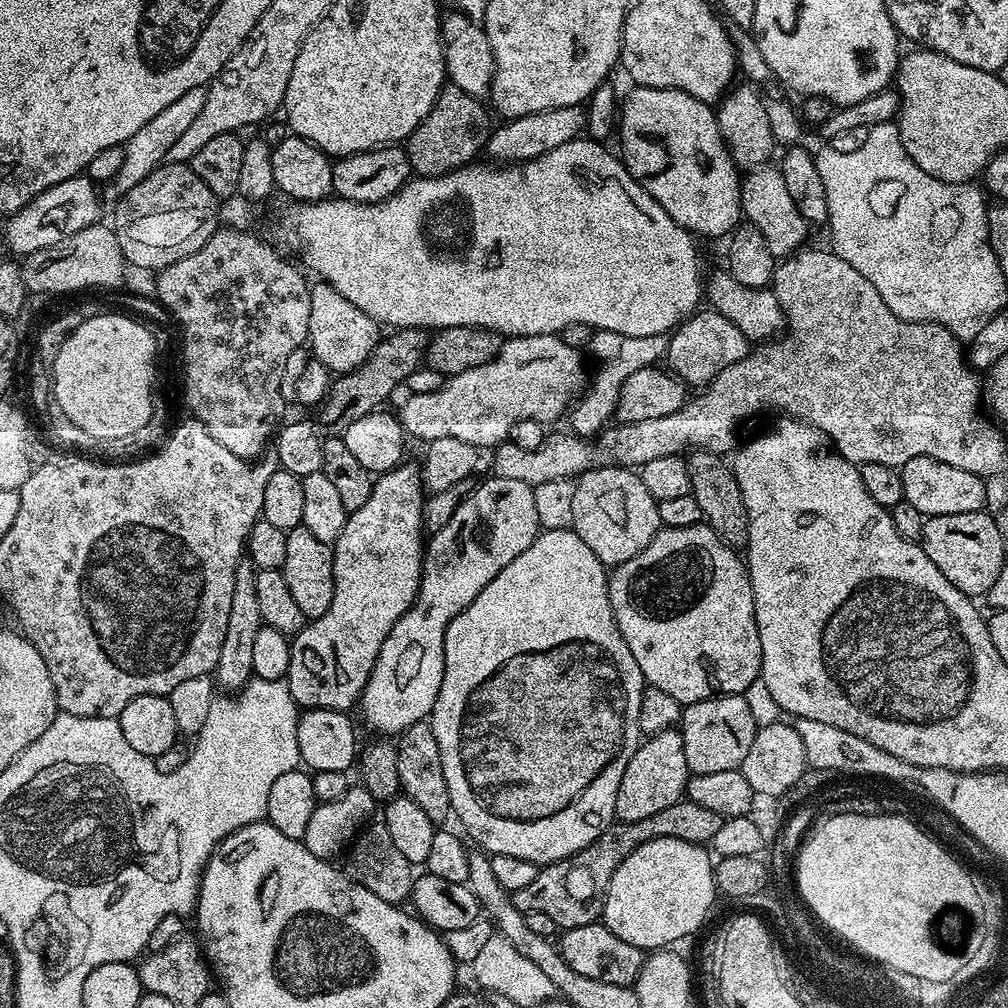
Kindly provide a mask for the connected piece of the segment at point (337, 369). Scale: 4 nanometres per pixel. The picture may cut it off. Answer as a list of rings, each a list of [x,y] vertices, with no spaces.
[[[326,282],[311,285],[307,343],[310,345],[311,355],[324,363],[333,374],[349,372],[362,366],[362,362],[366,362],[366,358],[381,338],[381,325],[377,324],[374,318],[370,318],[370,314],[358,310],[354,302],[338,294],[334,286]]]

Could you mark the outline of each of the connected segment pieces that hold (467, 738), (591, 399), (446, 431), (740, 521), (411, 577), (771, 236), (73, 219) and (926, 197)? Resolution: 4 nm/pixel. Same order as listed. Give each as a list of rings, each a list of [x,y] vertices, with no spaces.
[[[549,528],[541,531],[529,548],[522,550],[522,554],[518,554],[518,558],[514,558],[514,562],[510,562],[510,566],[506,566],[506,570],[502,570],[498,574],[498,578],[494,578],[494,582],[490,582],[490,586],[486,586],[486,590],[482,590],[482,594],[478,594],[478,598],[474,598],[474,602],[470,602],[470,606],[466,606],[466,610],[459,612],[448,624],[448,629],[444,635],[442,686],[438,690],[438,698],[432,707],[430,723],[434,730],[434,738],[438,738],[438,754],[442,754],[442,774],[446,774],[446,790],[450,790],[450,802],[455,819],[460,819],[461,826],[468,831],[469,837],[467,836],[467,839],[469,841],[472,839],[473,845],[479,846],[484,852],[492,856],[511,854],[514,858],[526,858],[526,862],[534,862],[541,866],[553,864],[556,860],[565,860],[567,856],[572,856],[575,852],[580,852],[586,846],[590,846],[590,842],[594,842],[594,838],[598,838],[598,834],[602,834],[608,829],[609,824],[613,823],[616,814],[618,786],[622,782],[622,774],[626,774],[626,762],[630,762],[630,758],[636,753],[636,748],[642,739],[642,733],[638,726],[638,706],[642,706],[642,694],[646,687],[646,681],[642,670],[638,670],[638,662],[634,662],[634,654],[630,654],[630,646],[626,646],[626,638],[622,638],[616,625],[614,610],[608,593],[608,577],[609,573],[606,571],[604,563],[596,557],[594,550],[590,550],[590,546],[586,546],[586,542],[582,542],[582,538],[578,538],[576,532],[566,528]]]
[[[597,331],[592,339],[590,352],[593,352],[604,363],[604,368],[597,370],[593,380],[591,377],[586,391],[570,408],[571,431],[581,438],[595,437],[605,427],[603,424],[608,419],[613,419],[622,382],[626,382],[626,378],[630,378],[630,374],[634,374],[634,370],[653,367],[657,362],[663,361],[667,357],[668,336],[634,338],[633,336],[623,336],[617,332]]]
[[[559,335],[551,336],[513,336],[505,339],[500,345],[500,352],[490,362],[486,362],[486,366],[474,366],[470,370],[466,370],[457,376],[450,376],[445,379],[444,385],[438,390],[434,390],[430,394],[411,393],[401,408],[398,408],[400,425],[404,428],[405,433],[409,437],[417,436],[421,442],[427,442],[434,438],[459,438],[461,442],[470,442],[475,448],[481,450],[495,449],[497,444],[503,444],[509,439],[512,427],[523,420],[539,420],[541,422],[549,422],[548,420],[556,420],[560,415],[569,411],[570,405],[585,391],[586,376],[584,380],[584,360],[581,349],[572,349],[561,340]]]
[[[701,448],[687,453],[686,459],[692,483],[690,494],[694,502],[698,502],[699,508],[702,509],[703,523],[707,524],[710,530],[714,530],[714,534],[718,534],[718,538],[726,546],[737,550],[747,549],[750,518],[731,463],[725,457]]]
[[[401,463],[400,467],[390,472],[379,473],[375,477],[370,490],[370,498],[366,498],[366,503],[358,506],[358,510],[349,512],[346,526],[342,526],[342,534],[338,534],[332,549],[332,557],[334,558],[334,602],[330,602],[330,610],[326,610],[326,614],[322,614],[322,618],[307,621],[301,632],[291,641],[292,653],[290,654],[290,666],[288,667],[286,683],[294,702],[301,709],[321,708],[322,710],[338,710],[339,712],[348,712],[355,709],[362,690],[374,670],[374,662],[382,650],[382,642],[386,642],[390,630],[394,630],[394,622],[398,622],[398,618],[402,618],[402,614],[410,611],[412,605],[416,603],[416,595],[420,593],[420,569],[424,566],[424,553],[426,551],[426,533],[424,531],[426,489],[421,469],[417,465],[415,468],[414,465],[408,463]]]
[[[779,167],[753,168],[743,177],[740,185],[740,207],[743,219],[762,230],[762,238],[766,238],[766,246],[770,246],[773,256],[787,258],[805,243],[803,240],[808,236],[810,225],[798,206],[794,206],[794,198],[790,198],[786,182],[782,182]]]
[[[87,174],[74,178],[66,178],[66,182],[58,182],[58,186],[50,186],[50,190],[42,190],[26,206],[22,206],[12,216],[3,221],[4,240],[13,257],[23,258],[38,250],[46,250],[50,246],[58,246],[70,234],[78,234],[78,230],[86,230],[86,226],[97,223],[100,216],[100,196],[97,185]]]
[[[895,123],[879,124],[869,128],[863,133],[863,136],[864,141],[857,148],[850,149],[849,152],[843,152],[840,148],[824,148],[821,152],[815,153],[818,174],[822,178],[822,186],[826,186],[827,227],[832,228],[833,245],[831,244],[831,247],[837,256],[850,262],[850,266],[854,266],[854,270],[858,270],[858,274],[862,274],[862,278],[866,278],[866,282],[870,282],[870,286],[874,286],[874,290],[878,290],[878,294],[882,294],[882,302],[886,302],[886,306],[890,310],[894,310],[894,314],[898,314],[898,318],[941,324],[946,326],[946,330],[950,330],[950,334],[954,334],[957,340],[971,342],[978,334],[978,330],[982,330],[982,326],[986,326],[986,322],[990,322],[990,318],[994,318],[1006,308],[1006,304],[1004,304],[1006,277],[1002,274],[1002,270],[998,270],[998,258],[994,258],[994,250],[990,250],[989,205],[984,204],[985,193],[979,187],[976,189],[977,185],[972,182],[947,184],[926,174],[926,170],[922,170],[922,166],[918,166],[918,162],[914,162],[914,158],[910,158],[910,154],[906,154],[906,146],[902,146],[900,129]]]

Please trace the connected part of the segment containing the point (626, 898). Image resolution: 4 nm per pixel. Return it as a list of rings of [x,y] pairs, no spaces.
[[[654,838],[654,842],[638,846],[638,850],[624,859],[618,870],[614,870],[614,878],[610,878],[608,892],[604,895],[602,923],[618,934],[622,942],[630,942],[630,946],[645,950],[667,949],[676,944],[675,940],[703,926],[715,900],[718,900],[716,873],[709,849],[702,844],[682,842],[682,838]]]

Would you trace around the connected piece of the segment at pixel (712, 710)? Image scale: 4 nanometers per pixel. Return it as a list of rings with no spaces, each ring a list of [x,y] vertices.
[[[740,694],[711,696],[708,700],[683,705],[678,730],[682,734],[682,746],[686,750],[686,766],[689,773],[697,776],[698,774],[718,774],[722,770],[739,769],[750,750],[750,745],[754,743],[756,729],[754,717],[750,714],[750,706],[746,706],[743,695]]]

